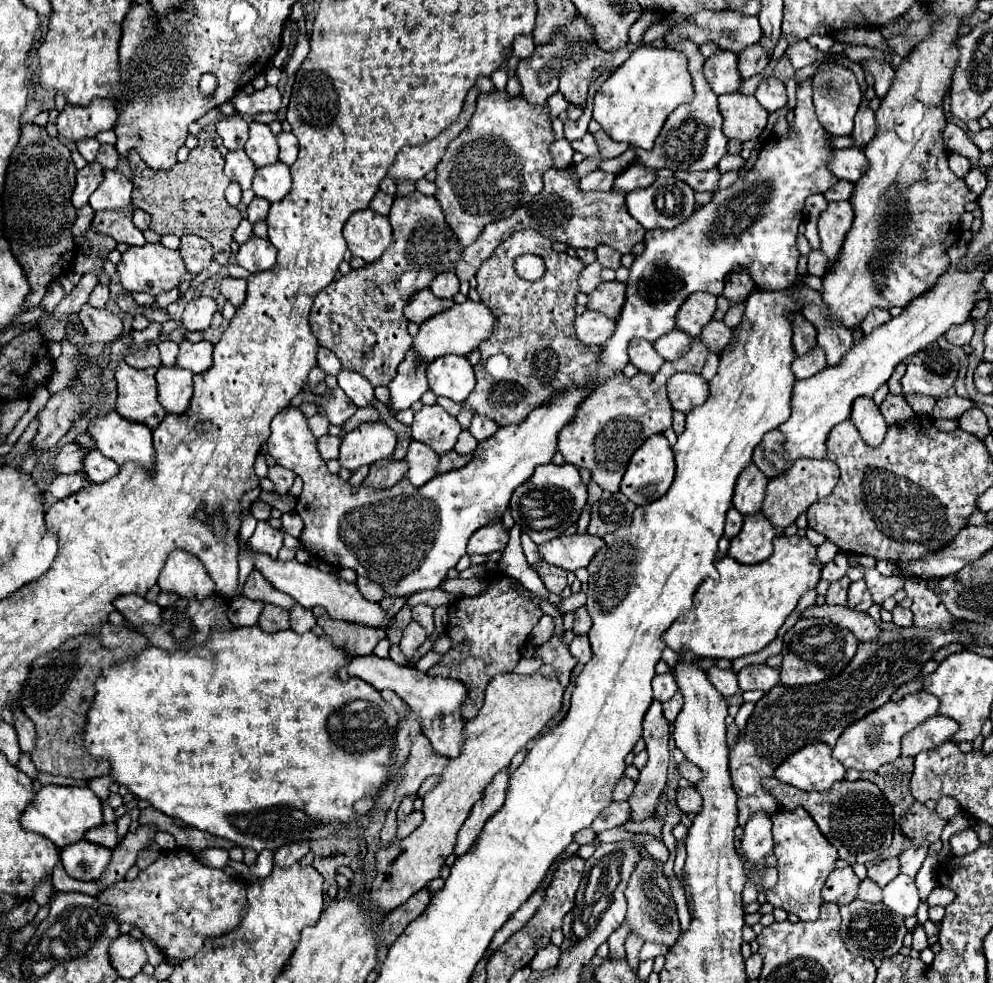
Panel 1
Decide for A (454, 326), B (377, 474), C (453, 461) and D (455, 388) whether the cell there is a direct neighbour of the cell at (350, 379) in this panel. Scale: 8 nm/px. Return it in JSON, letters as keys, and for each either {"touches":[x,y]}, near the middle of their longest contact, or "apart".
{"A":"apart","B":"apart","C":"apart","D":"apart"}

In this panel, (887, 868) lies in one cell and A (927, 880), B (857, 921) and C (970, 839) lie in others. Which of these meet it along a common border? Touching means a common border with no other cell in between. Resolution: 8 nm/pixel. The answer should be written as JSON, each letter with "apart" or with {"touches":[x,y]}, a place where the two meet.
{"A":"apart","B":"apart","C":"apart"}

